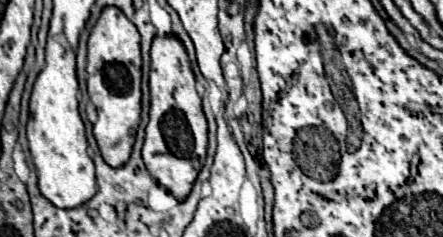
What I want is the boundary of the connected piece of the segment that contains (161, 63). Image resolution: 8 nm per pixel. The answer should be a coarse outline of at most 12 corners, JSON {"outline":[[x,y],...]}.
{"outline":[[156,36],[142,158],[184,202],[208,126],[188,54]]}

